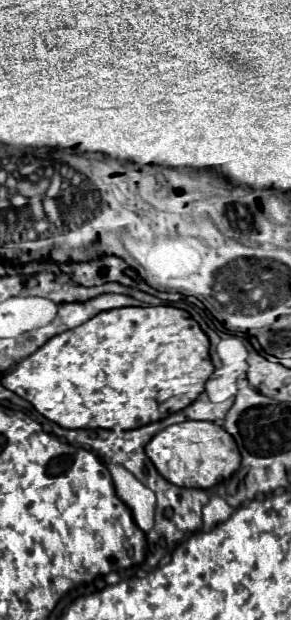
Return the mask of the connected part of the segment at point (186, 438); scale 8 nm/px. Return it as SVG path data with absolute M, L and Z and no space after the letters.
M183 421L169 425L147 443L145 453L153 461L157 471L179 487L211 489L231 477L241 463L235 439L221 425L211 421Z

